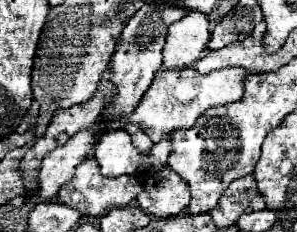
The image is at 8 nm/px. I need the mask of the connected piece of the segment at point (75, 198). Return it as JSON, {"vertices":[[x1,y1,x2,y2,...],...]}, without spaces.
{"vertices":[[91,156,81,166,77,166,73,180,67,182,65,186,61,186,57,198,59,198,61,204,75,208,75,210,81,210,87,216,101,216,111,208,127,206,129,202,133,202,139,196,141,190,143,190,143,186,139,182,139,178,135,178,135,176,117,176,117,178,101,176,97,160,95,160,95,156]]}

